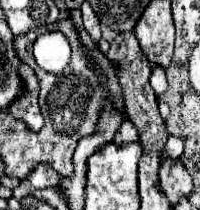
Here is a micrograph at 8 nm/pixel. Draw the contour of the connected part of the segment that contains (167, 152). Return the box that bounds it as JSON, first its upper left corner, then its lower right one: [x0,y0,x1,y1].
[161,135,184,164]

